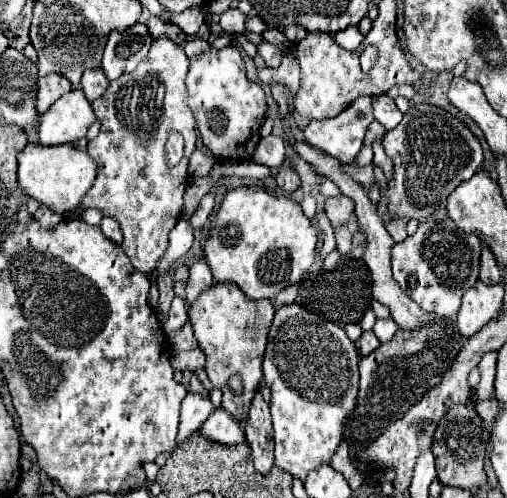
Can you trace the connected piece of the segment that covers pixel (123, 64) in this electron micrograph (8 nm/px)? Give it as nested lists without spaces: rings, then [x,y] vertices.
[[[135,23],[125,31],[111,31],[103,53],[103,71],[107,79],[113,81],[123,73],[131,73],[139,61],[147,57],[151,43],[153,37],[147,25],[141,23]]]

